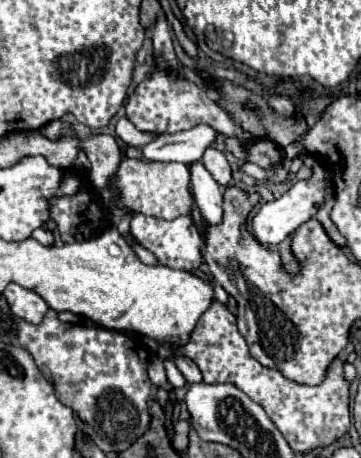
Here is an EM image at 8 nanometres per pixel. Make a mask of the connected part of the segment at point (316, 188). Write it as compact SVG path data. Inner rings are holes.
M314 166L312 174L308 180L298 180L286 194L282 194L278 200L266 202L262 204L260 212L254 216L252 220L252 232L256 236L256 240L260 244L268 244L268 246L276 246L280 244L284 238L288 238L298 226L302 226L304 222L308 222L310 218L316 216L316 212L324 206L326 200L326 190L328 190L328 178L326 172L322 170L322 166Z

